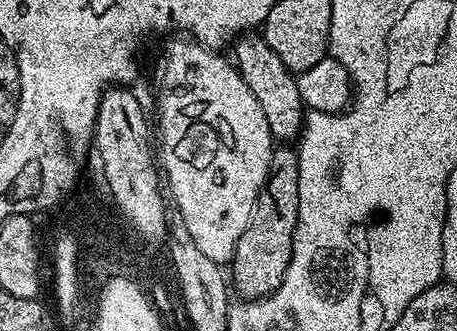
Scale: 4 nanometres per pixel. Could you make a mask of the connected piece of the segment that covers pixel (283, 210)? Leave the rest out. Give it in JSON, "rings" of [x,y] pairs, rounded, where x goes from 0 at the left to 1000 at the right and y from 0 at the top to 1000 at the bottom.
{"rings":[[[604,444],[595,453],[595,505],[578,574],[560,604],[560,634],[551,644],[530,722],[503,792],[503,861],[525,882],[534,903],[589,897],[617,855],[626,807],[639,779],[639,713],[652,674],[652,517],[656,480],[639,444]]]}

